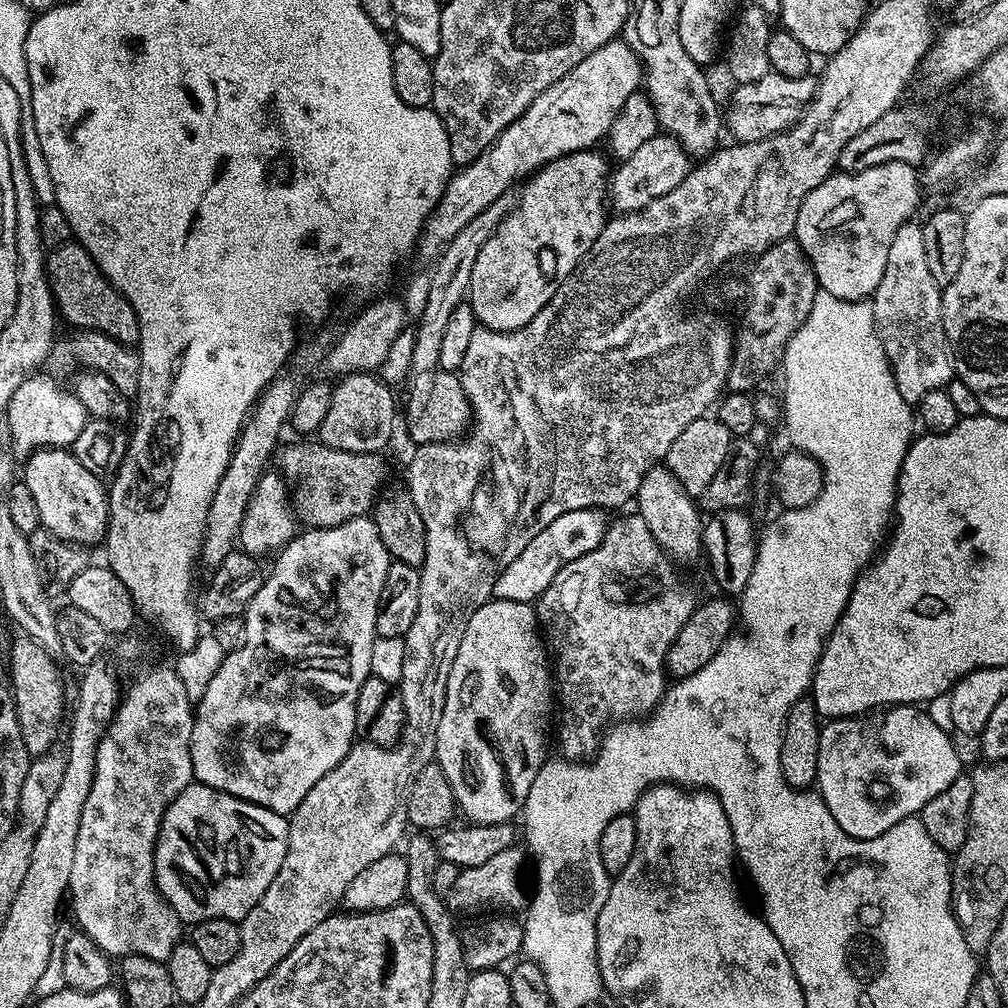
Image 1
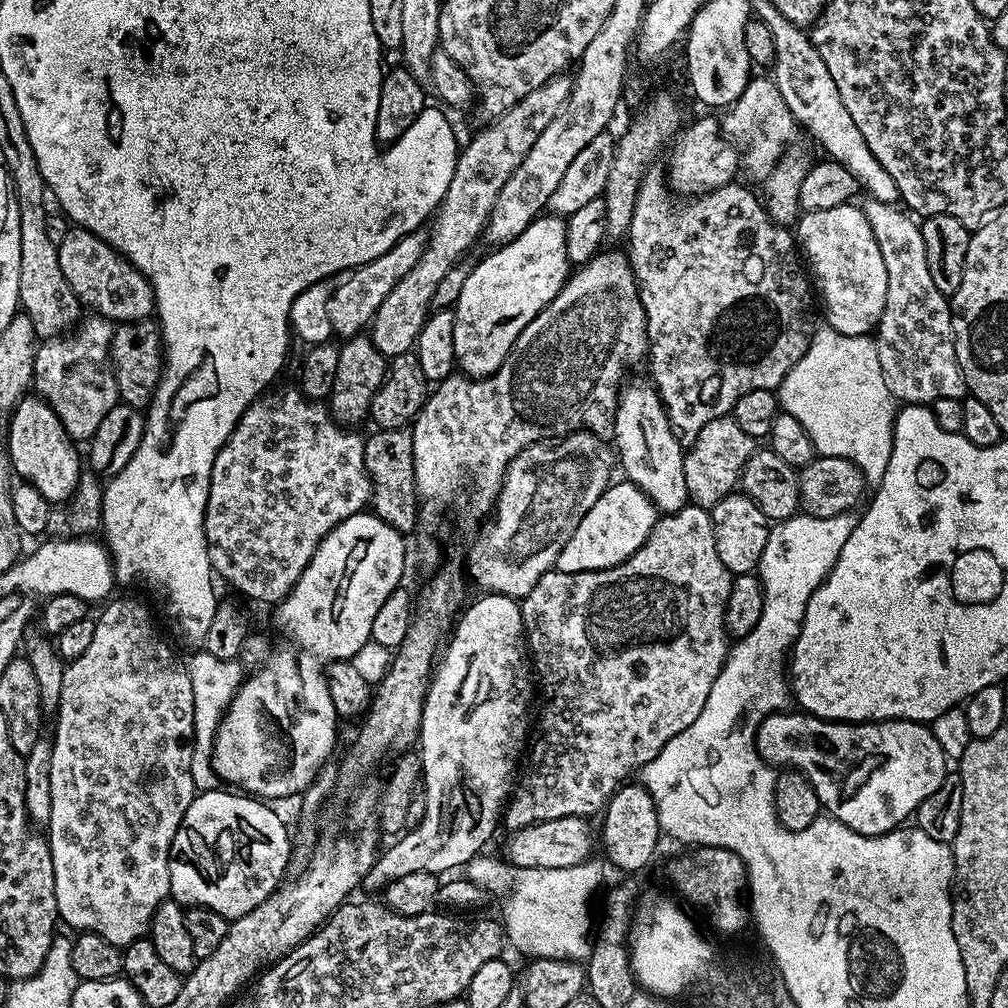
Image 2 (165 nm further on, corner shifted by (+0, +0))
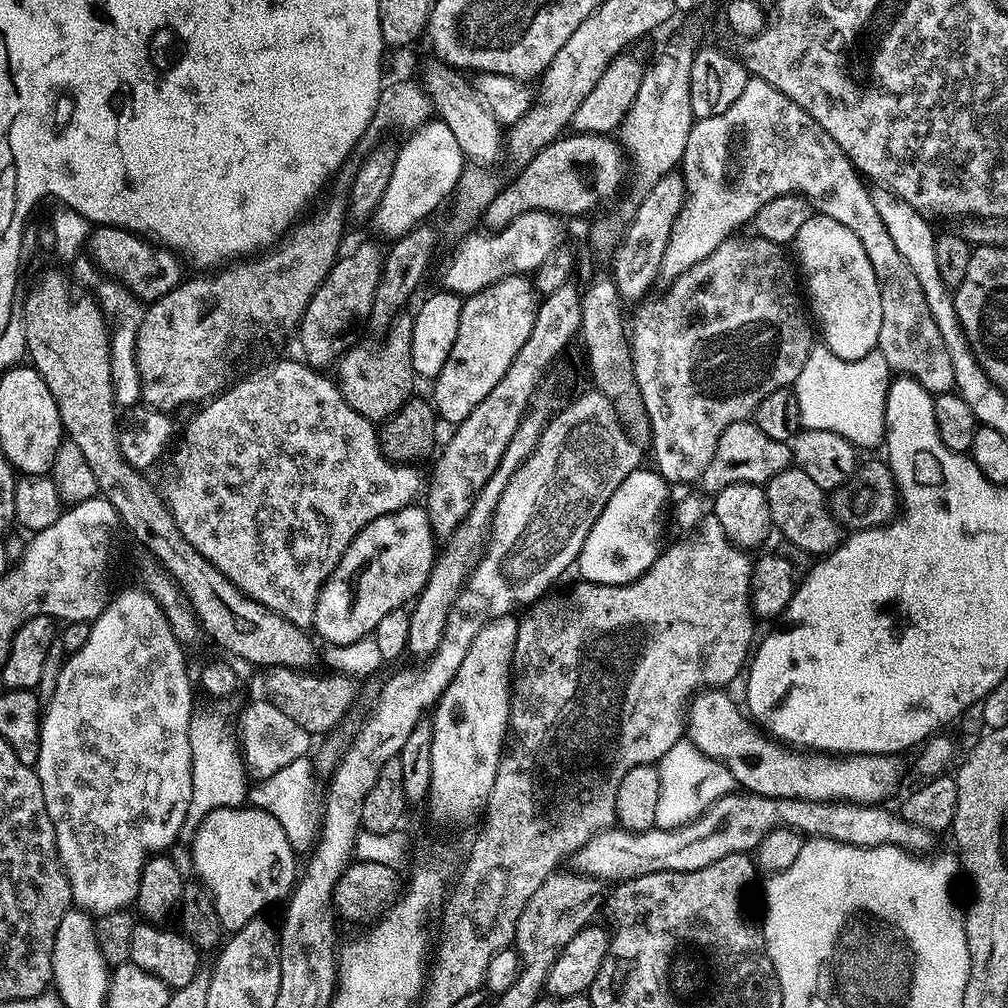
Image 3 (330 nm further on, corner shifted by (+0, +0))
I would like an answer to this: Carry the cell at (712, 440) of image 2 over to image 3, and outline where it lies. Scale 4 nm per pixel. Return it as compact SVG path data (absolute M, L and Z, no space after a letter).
M751 419L739 420L730 426L726 426L726 430L722 430L722 434L718 438L718 446L714 446L714 458L710 458L710 462L706 462L706 470L702 470L698 484L699 487L704 487L705 490L703 489L703 491L709 492L708 494L721 492L723 488L731 484L758 484L763 486L774 474L786 470L791 464L792 450L785 441L775 440L767 434L762 434L762 430L758 430L758 426Z

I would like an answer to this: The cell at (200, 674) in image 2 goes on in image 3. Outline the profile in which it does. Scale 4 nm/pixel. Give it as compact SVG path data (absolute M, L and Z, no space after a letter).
M197 711L190 722L190 754L192 755L192 793L184 828L195 829L215 808L238 808L248 799L250 776L246 771L241 741L237 733L220 716Z

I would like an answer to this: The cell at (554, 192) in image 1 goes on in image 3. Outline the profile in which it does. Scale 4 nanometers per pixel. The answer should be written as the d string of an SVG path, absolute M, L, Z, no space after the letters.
M524 274L505 276L464 300L454 350L448 352L446 366L442 366L431 385L430 400L441 421L449 420L452 426L461 424L470 410L502 382L506 370L510 370L510 362L514 362L514 354L522 350L526 338L530 338L530 330L534 330L537 307L533 281Z

